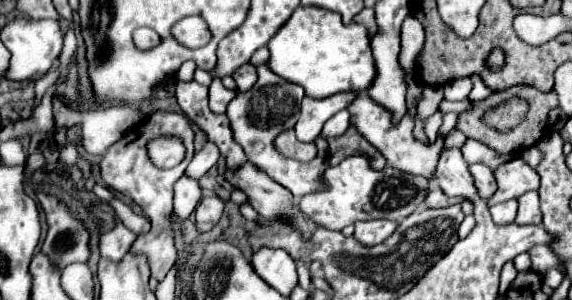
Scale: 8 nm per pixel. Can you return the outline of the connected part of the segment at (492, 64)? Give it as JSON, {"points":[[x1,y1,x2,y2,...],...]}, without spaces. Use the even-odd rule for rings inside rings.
{"points":[[495,48,491,54,489,54,489,58,487,58,487,68,491,70,491,72,495,72,495,70,501,70,505,66,505,52,501,50,501,48]]}

